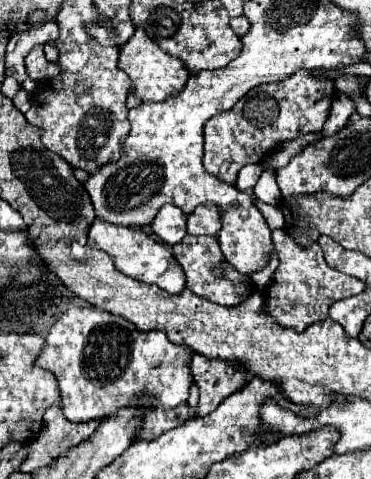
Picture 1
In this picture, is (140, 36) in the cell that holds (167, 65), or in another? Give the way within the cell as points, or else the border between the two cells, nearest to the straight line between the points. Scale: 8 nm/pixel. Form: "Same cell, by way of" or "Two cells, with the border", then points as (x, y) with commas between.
Same cell, by way of (153, 47)

